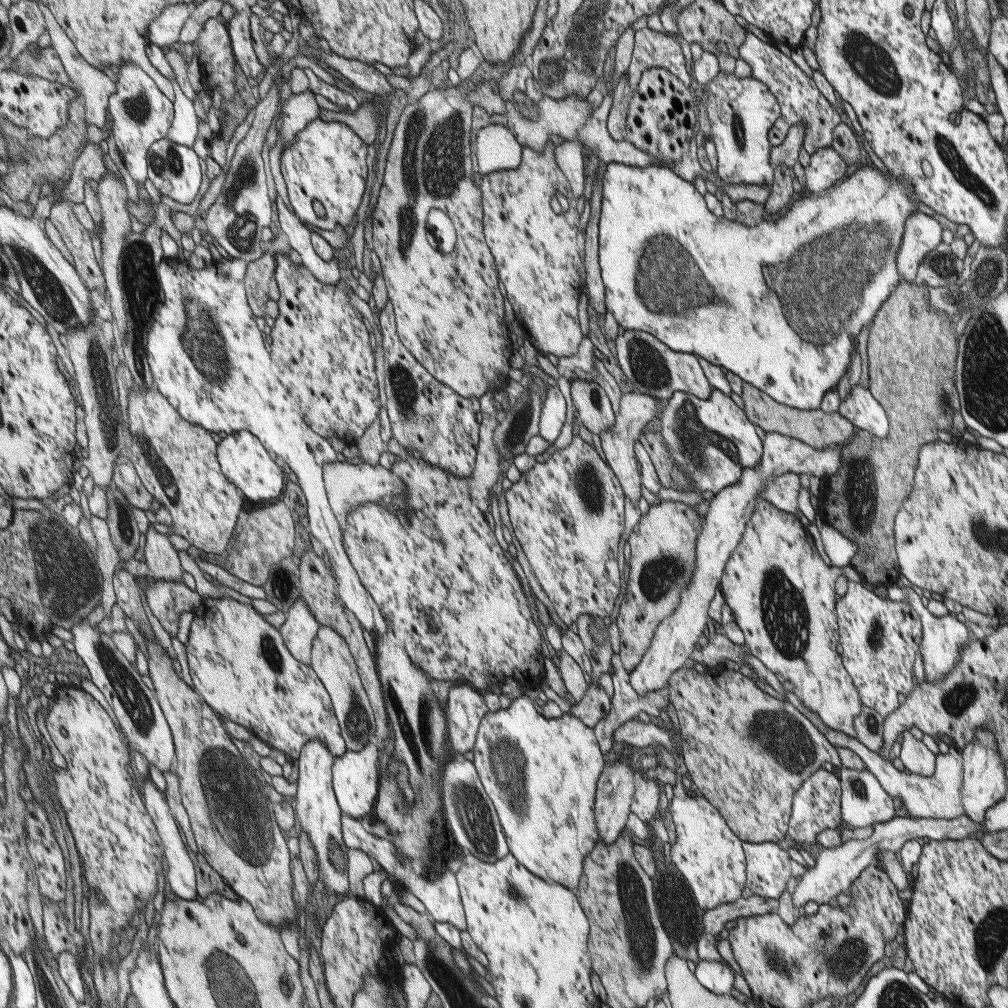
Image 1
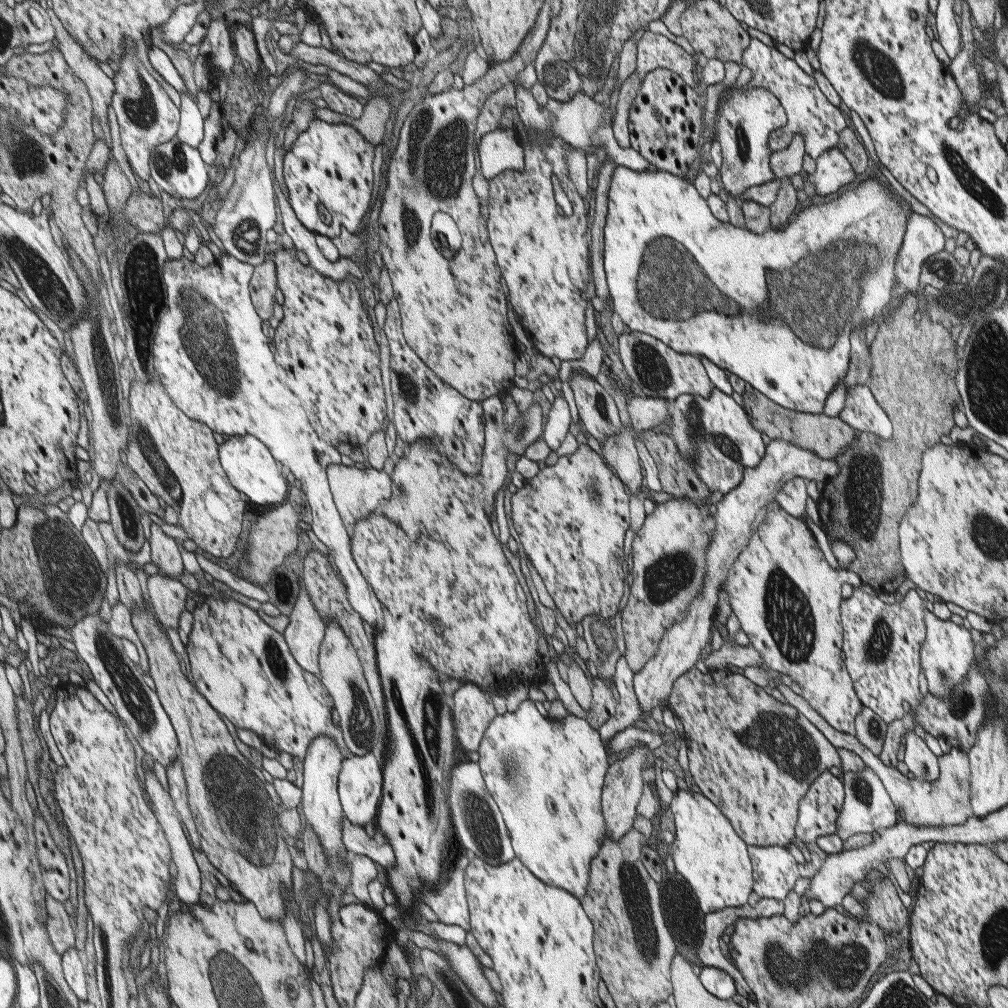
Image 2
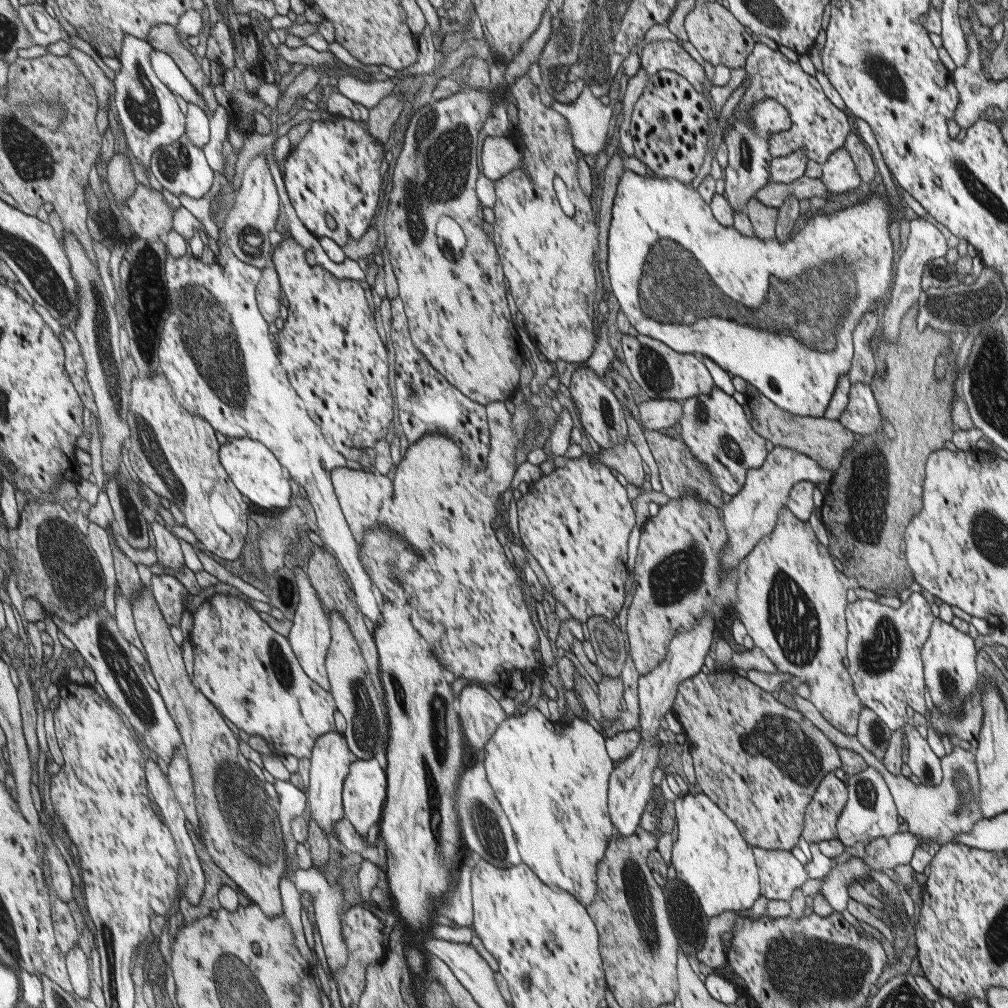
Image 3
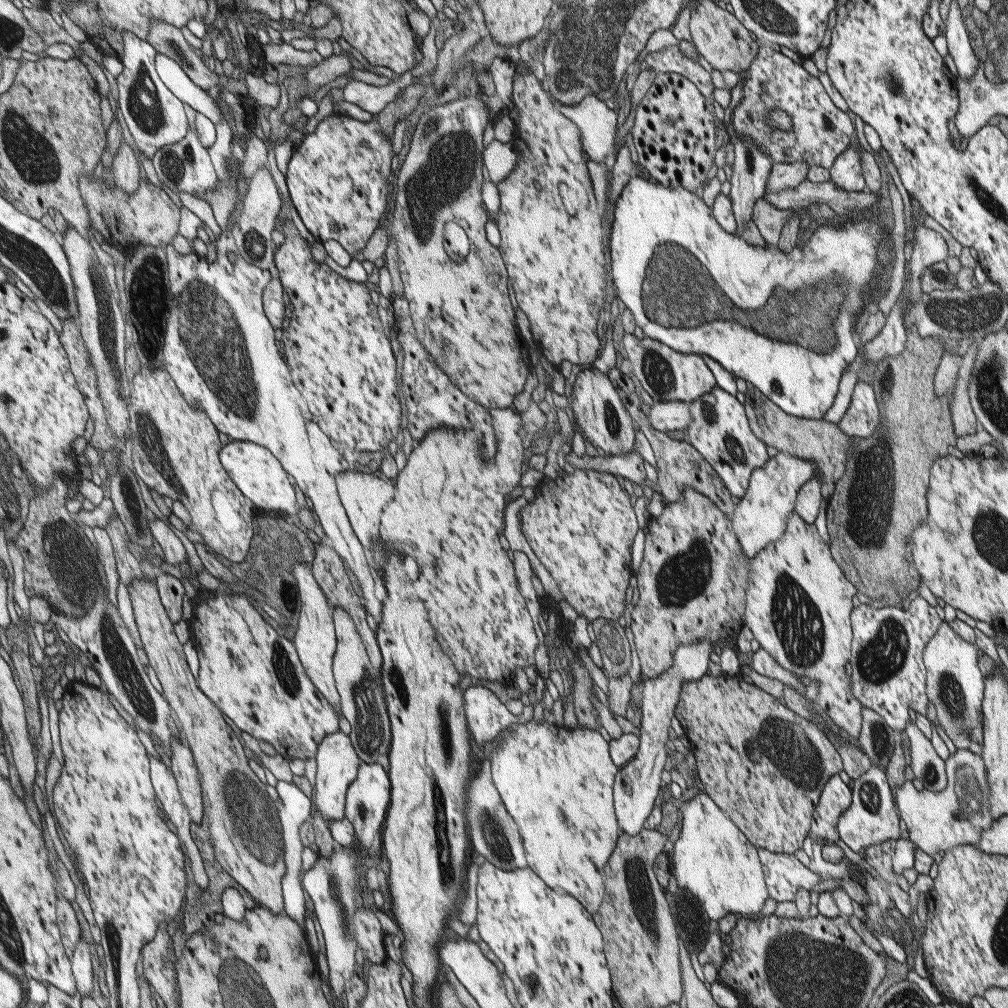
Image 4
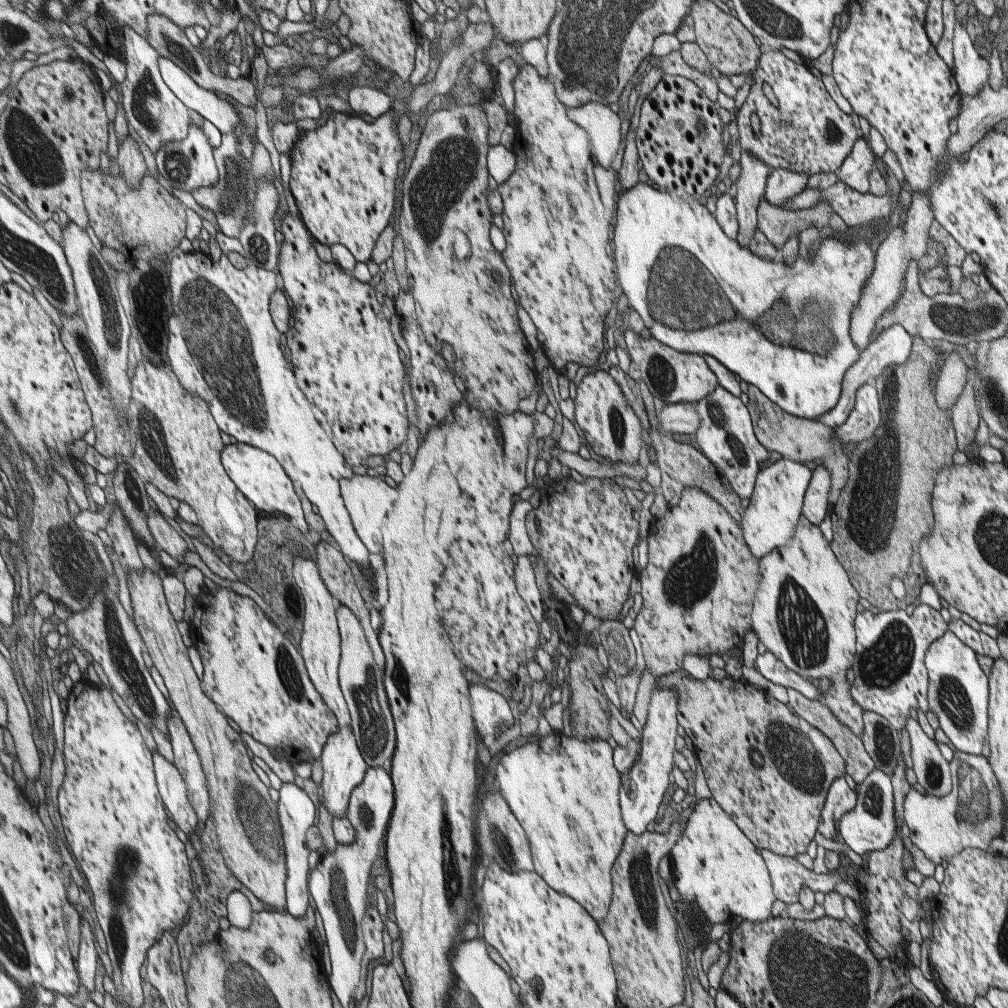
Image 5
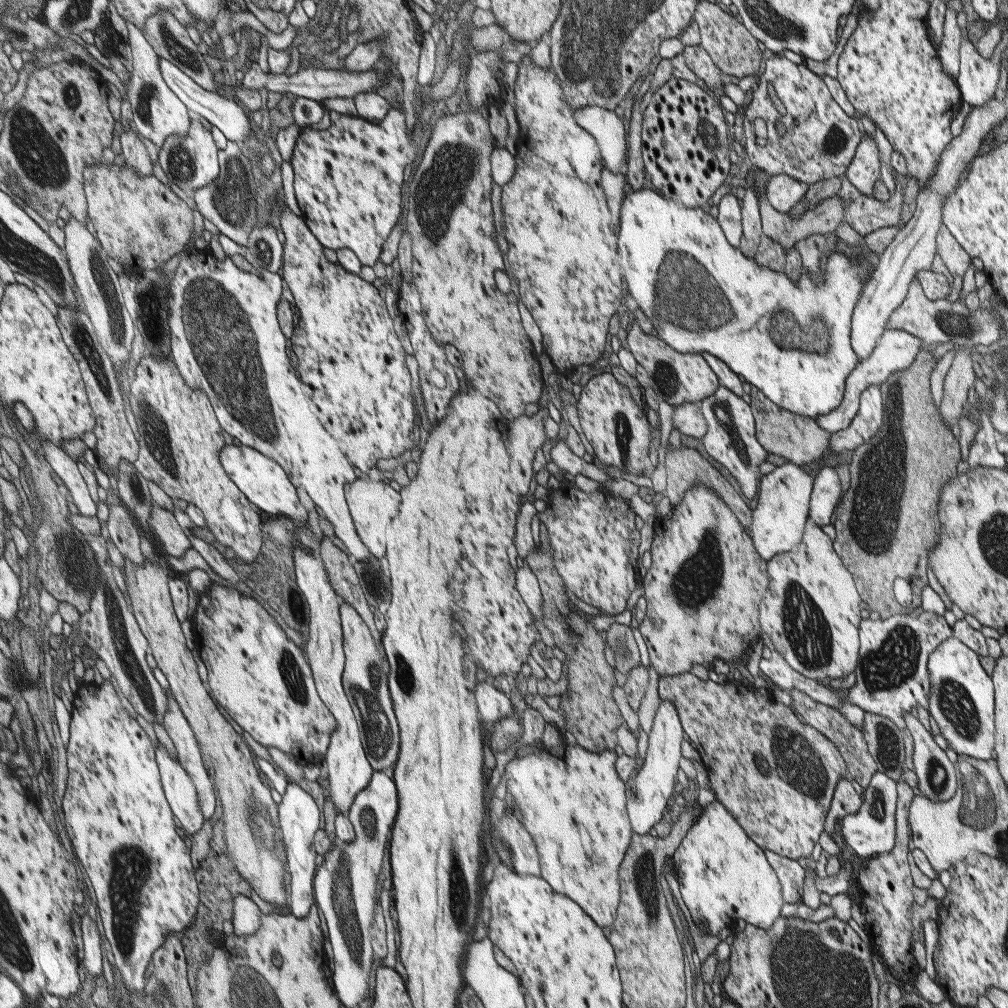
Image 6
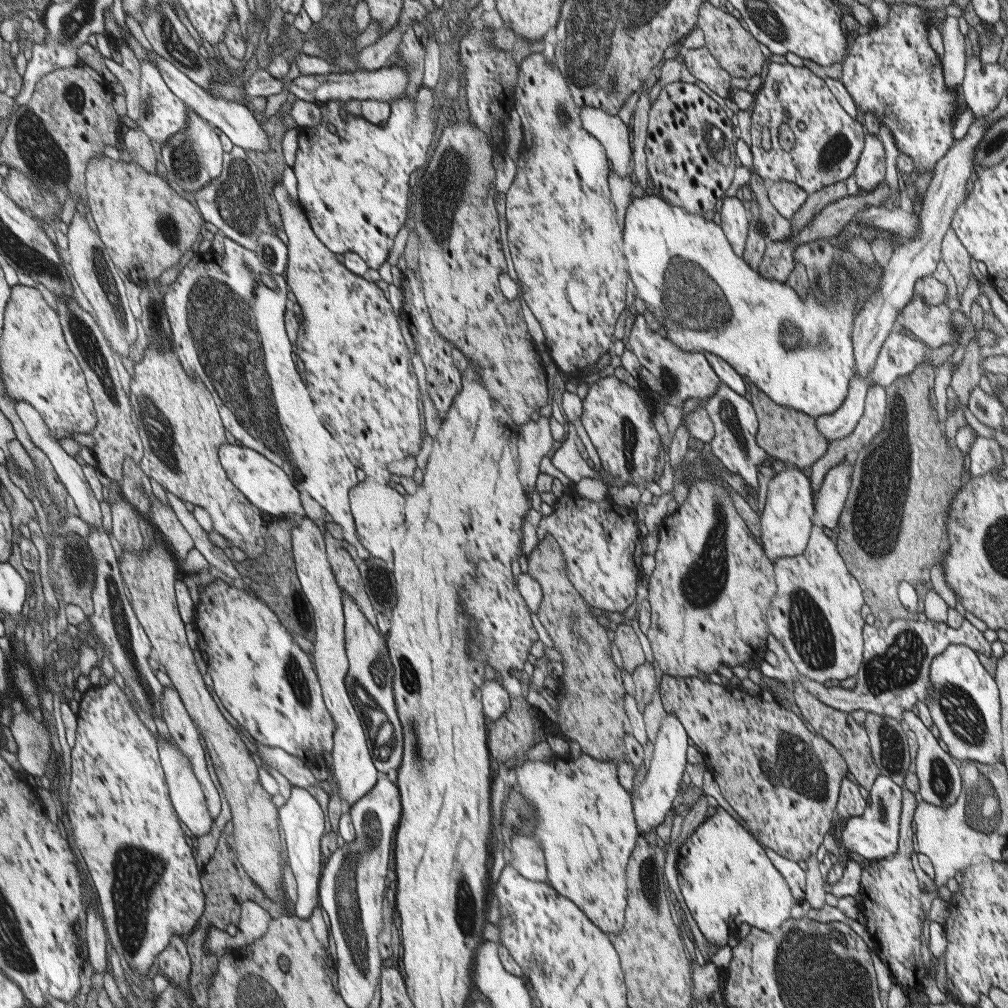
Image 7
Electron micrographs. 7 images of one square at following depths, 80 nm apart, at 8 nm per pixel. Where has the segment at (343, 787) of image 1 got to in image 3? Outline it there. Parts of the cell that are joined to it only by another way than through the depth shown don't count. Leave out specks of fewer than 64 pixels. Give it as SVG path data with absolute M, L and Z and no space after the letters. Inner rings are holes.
M375 758L355 759L351 765L351 774L345 779L343 796L345 818L354 824L357 834L367 836L367 830L379 822L382 805L386 799L386 774Z

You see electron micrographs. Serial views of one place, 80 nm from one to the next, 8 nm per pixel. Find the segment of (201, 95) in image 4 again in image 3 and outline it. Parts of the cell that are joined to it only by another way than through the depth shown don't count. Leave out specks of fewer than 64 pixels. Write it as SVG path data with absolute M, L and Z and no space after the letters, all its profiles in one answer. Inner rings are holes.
M154 49L151 52L151 66L153 66L153 72L157 74L157 78L162 80L175 94L181 96L187 104L195 104L203 111L207 110L205 98L185 76L170 54Z

